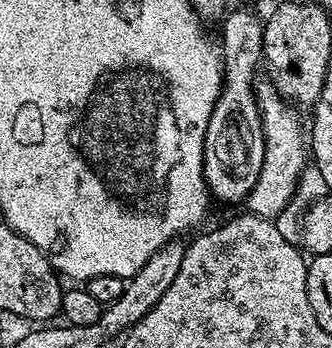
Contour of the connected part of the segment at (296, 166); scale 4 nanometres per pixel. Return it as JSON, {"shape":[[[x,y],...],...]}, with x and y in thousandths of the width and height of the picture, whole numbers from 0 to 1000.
{"shape":[[[816,241],[777,244],[774,293],[786,302],[786,342],[798,371],[798,468],[780,494],[780,517],[750,555],[744,592],[783,626],[831,629],[834,612],[867,586],[895,546],[895,520],[925,477],[925,385],[907,376],[898,319],[837,270]]]}

